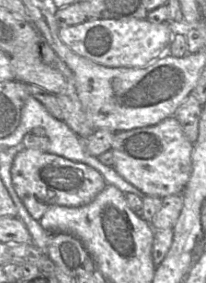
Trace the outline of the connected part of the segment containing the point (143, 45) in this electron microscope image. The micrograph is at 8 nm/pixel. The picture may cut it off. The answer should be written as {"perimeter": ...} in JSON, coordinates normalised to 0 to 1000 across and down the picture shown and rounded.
{"perimeter":[[[481,67],[286,95],[286,131],[354,184],[515,237],[694,240],[816,180],[830,106],[816,78],[738,81],[718,67]]]}

